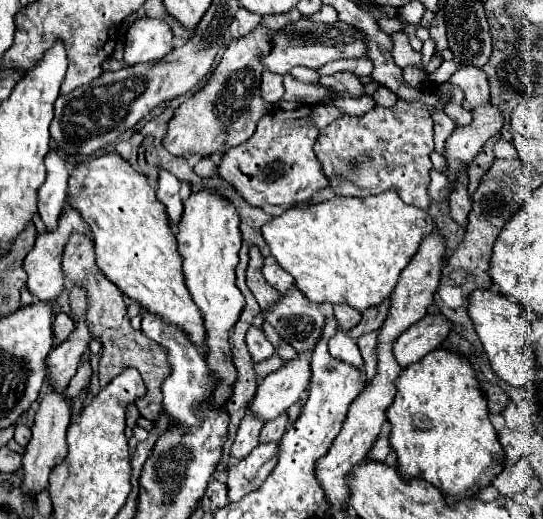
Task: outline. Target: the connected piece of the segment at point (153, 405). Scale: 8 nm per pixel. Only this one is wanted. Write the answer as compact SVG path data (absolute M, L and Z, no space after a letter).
M71 234L69 244L65 246L63 254L63 272L71 282L83 282L89 296L89 310L87 310L87 322L91 326L91 334L99 336L103 340L103 354L99 360L99 382L101 386L109 384L121 370L133 366L141 372L143 382L147 386L147 394L137 400L137 408L143 418L157 420L161 416L161 384L163 378L171 372L171 366L167 366L167 354L163 354L163 346L147 338L141 330L135 330L129 324L127 308L121 290L99 270L95 262L95 246L89 236L83 234Z

